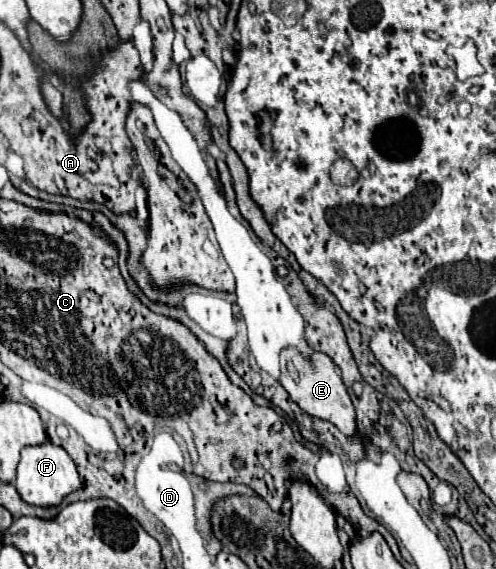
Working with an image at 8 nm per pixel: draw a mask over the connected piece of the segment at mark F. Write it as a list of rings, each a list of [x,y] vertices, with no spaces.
[[[46,439],[42,445],[36,445],[36,447],[24,447],[22,459],[18,463],[16,489],[26,503],[52,507],[52,505],[58,505],[68,493],[76,491],[78,487],[80,487],[80,477],[78,477],[76,465],[64,447],[54,445],[50,439]]]

